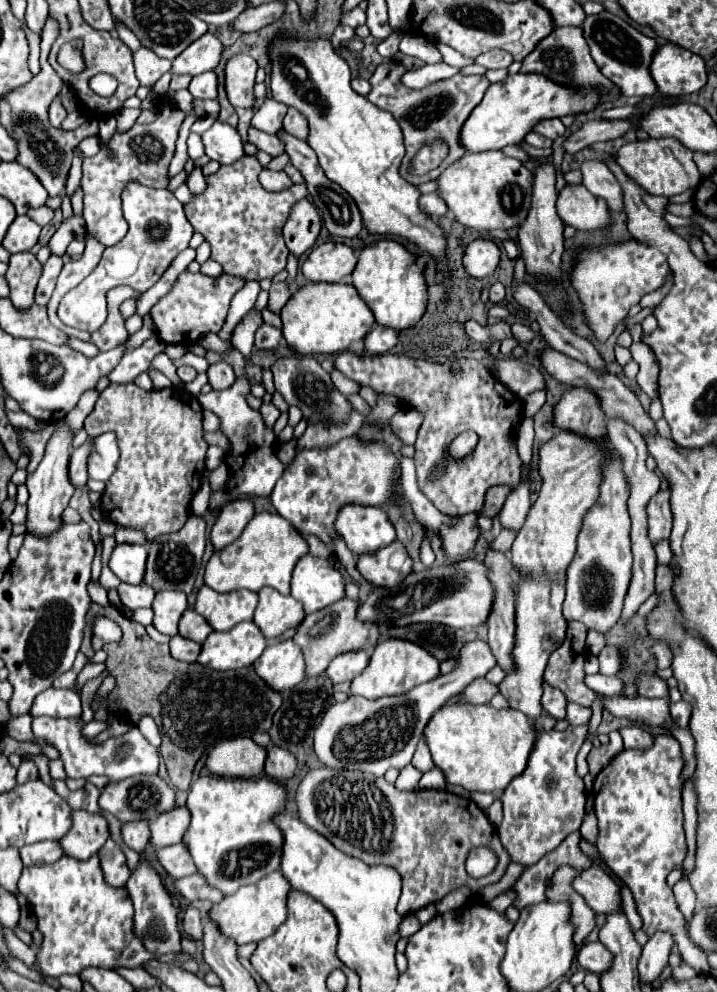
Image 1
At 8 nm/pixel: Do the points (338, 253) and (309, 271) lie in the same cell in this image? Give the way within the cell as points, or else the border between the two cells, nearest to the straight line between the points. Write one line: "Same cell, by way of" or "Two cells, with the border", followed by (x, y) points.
Same cell, by way of (326, 265)

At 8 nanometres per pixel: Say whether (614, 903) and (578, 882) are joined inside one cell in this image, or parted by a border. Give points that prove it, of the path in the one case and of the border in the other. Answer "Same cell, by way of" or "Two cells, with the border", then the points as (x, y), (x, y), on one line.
Same cell, by way of (596, 891)

